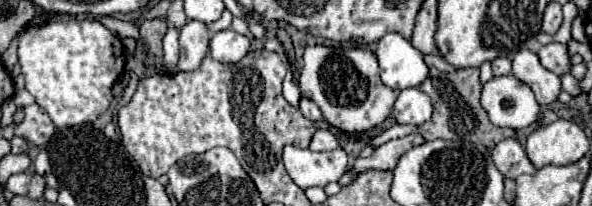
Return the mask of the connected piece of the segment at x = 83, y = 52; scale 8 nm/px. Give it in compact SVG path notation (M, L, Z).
M59 16L45 24L27 26L27 30L19 36L19 64L21 64L21 74L25 76L27 82L25 88L35 96L37 104L47 110L53 124L61 130L61 128L93 122L111 106L113 86L119 74L125 70L125 54L121 40L97 20Z

